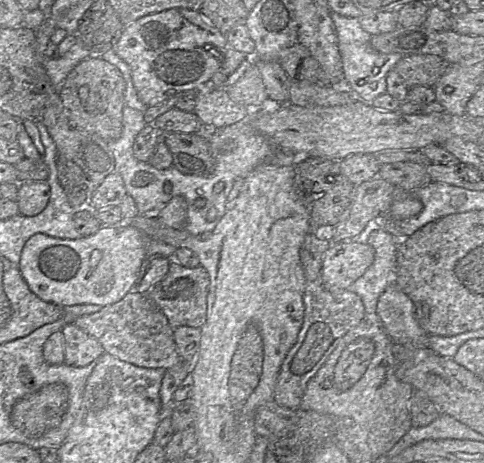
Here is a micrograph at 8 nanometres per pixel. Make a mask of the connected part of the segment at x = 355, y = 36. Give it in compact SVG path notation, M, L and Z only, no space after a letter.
M331 12L331 19L332 19L332 22L335 27L335 31L336 31L336 35L337 35L337 39L338 39L338 47L339 47L339 51L341 54L341 60L342 60L342 66L343 66L343 72L344 72L344 84L358 99L360 99L366 103L372 103L377 97L379 97L387 92L387 78L388 78L390 72L392 71L392 69L396 68L396 66L398 64L400 64L400 62L404 59L404 57L410 57L410 56L388 55L388 54L381 53L381 52L375 50L372 47L372 35L363 29L360 21L356 18L348 18L348 17L341 16L338 13Z

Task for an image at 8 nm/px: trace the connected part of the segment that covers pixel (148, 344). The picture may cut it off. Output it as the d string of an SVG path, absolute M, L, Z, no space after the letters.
M131 290L118 302L103 306L95 313L79 316L73 323L97 339L105 352L134 365L146 368L164 368L167 370L183 361L177 351L174 329L169 324L165 314L151 300L148 294Z

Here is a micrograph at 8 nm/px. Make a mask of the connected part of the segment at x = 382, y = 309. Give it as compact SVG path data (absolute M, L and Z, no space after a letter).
M391 283L380 296L377 315L394 344L429 348L429 334L416 317L414 302L396 283Z

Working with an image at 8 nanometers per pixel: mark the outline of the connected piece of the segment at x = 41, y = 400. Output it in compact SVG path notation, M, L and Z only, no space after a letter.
M53 383L18 401L11 412L12 424L30 438L57 427L68 409L68 389Z

